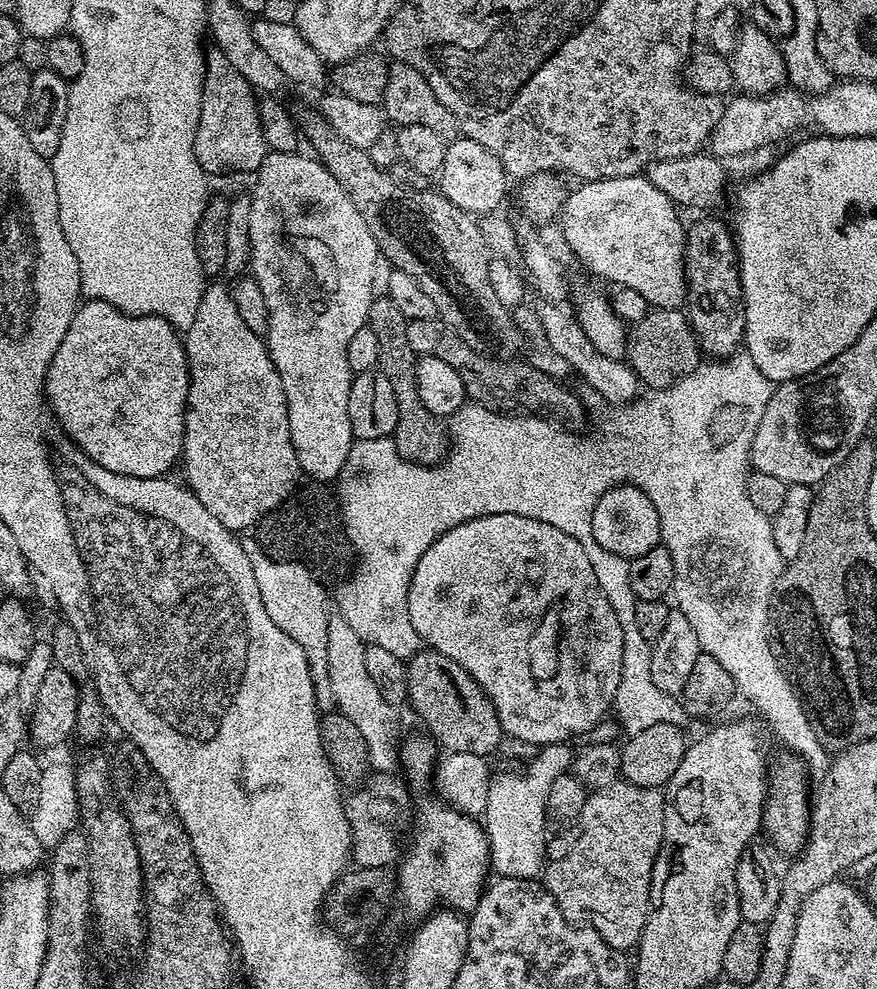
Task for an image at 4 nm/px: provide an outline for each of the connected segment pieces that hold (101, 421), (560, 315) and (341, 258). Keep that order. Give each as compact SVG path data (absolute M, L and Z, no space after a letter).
M85 299L44 376L44 394L60 427L98 466L134 478L163 477L181 459L188 359L181 333L160 316L129 316L101 300Z
M545 303L539 311L549 345L554 348L555 353L562 354L562 357L566 358L571 371L576 376L580 375L579 379L583 383L602 394L605 403L619 406L631 403L636 399L640 392L640 383L635 370L628 363L620 358L603 356L594 346L594 342L590 342L590 338L586 338L579 323L574 322L573 317L569 313L568 317L555 303Z
M269 151L260 169L255 173L256 185L250 189L252 205L250 206L250 275L258 282L262 290L262 298L266 298L266 310L268 311L268 330L266 343L268 353L278 370L278 378L282 378L282 390L286 394L286 406L289 410L289 422L292 425L290 438L294 442L296 457L300 463L300 471L305 477L316 482L332 482L339 477L344 469L346 458L350 454L354 443L352 427L350 426L350 386L354 375L350 366L350 358L346 358L346 346L350 346L350 338L359 328L365 327L368 322L368 311L374 299L372 287L376 284L376 260L378 261L378 249L374 242L374 234L370 234L370 226L362 222L362 214L358 214L358 206L350 202L346 190L338 186L334 174L326 170L319 160L311 155L300 156L299 151L274 152Z

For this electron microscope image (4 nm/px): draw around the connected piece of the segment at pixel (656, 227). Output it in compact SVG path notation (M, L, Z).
M647 175L623 176L622 178L610 178L609 180L585 180L577 183L569 191L568 196L564 199L564 209L560 211L558 225L564 231L564 240L568 243L568 248L574 255L580 256L584 264L596 276L601 276L604 280L609 280L612 286L629 287L630 290L638 290L639 294L645 298L646 302L653 309L658 308L680 308L685 303L688 295L688 280L684 276L684 241L686 239L685 221L680 221L677 205L674 204L666 194L658 190L648 181Z

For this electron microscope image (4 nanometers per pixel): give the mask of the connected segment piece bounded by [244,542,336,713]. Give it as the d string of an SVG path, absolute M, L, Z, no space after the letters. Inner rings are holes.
M255 542L245 543L244 549L250 558L250 566L254 566L254 582L258 582L258 594L262 594L266 614L270 614L270 618L282 629L282 634L290 634L290 638L302 646L302 654L306 654L316 687L316 707L321 713L333 711L336 703L330 690L330 670L326 670L326 622L330 596L327 591L324 593L325 585L302 564L295 564L293 560L271 560Z

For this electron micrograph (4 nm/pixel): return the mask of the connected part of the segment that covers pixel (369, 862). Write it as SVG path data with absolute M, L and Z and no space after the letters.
M369 771L362 783L349 791L352 793L344 796L346 822L350 822L352 835L351 859L355 867L388 868L391 860L397 859L396 823L400 820L400 811L403 810L408 796L404 793L405 785L400 785L396 778L390 772Z

